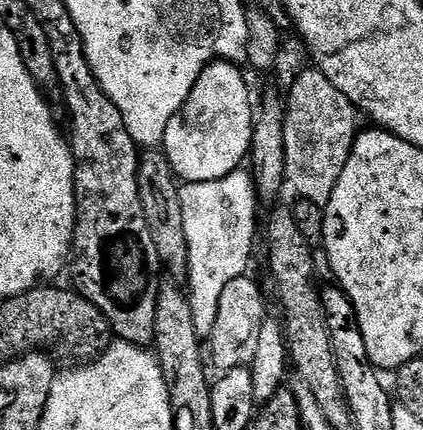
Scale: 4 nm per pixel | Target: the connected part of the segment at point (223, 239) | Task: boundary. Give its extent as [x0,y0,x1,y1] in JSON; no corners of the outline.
[181,169,257,336]

